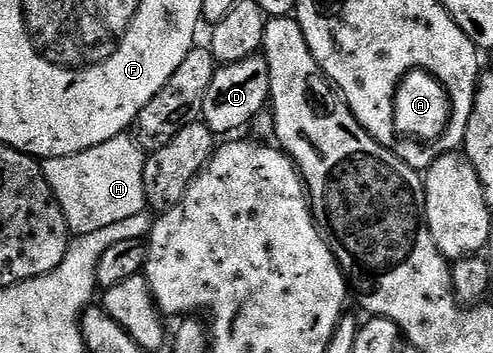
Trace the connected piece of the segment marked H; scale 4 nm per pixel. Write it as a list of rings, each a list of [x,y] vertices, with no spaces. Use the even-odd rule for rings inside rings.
[[[124,134],[104,141],[104,145],[84,149],[84,153],[43,159],[41,164],[66,224],[75,236],[80,236],[108,229],[108,225],[120,225],[127,217],[136,217],[147,210],[147,160],[147,152],[143,151],[137,138]]]

